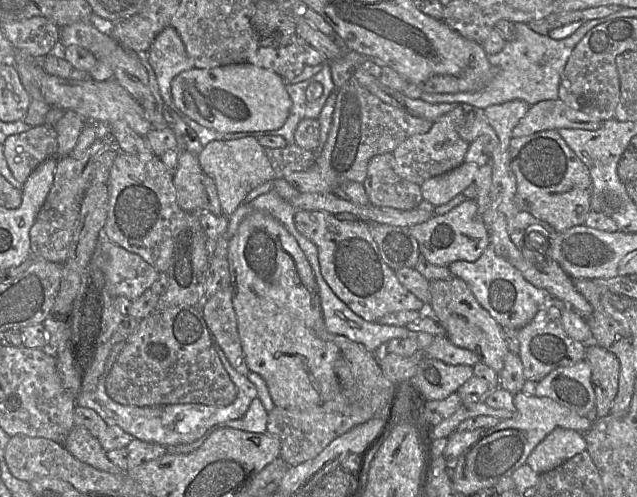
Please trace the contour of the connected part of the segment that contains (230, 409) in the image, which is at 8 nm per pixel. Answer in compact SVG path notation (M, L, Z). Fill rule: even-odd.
M214 340L214 348L230 379L237 388L233 403L224 407L208 406L198 403L174 404L166 406L137 407L122 405L113 401L106 393L105 380L108 374L101 374L95 391L81 393L76 397L76 405L93 409L108 426L119 426L135 439L153 442L163 446L190 444L201 438L208 429L218 423L241 418L250 403L257 397L256 386L238 373L230 364L224 352Z

